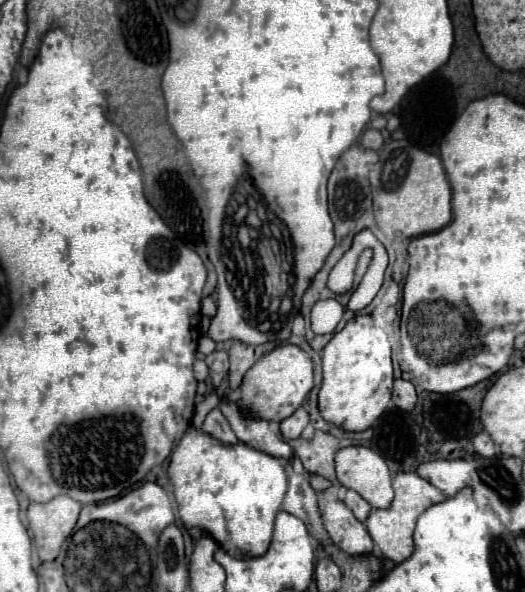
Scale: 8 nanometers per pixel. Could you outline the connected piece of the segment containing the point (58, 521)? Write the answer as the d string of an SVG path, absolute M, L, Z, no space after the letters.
M56 496L44 504L30 502L26 518L42 562L54 560L58 556L64 540L74 530L80 508L82 504L72 500L70 496Z

